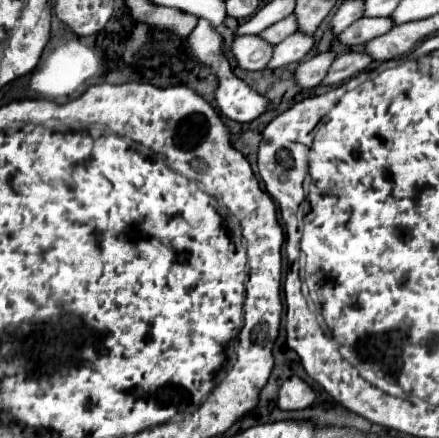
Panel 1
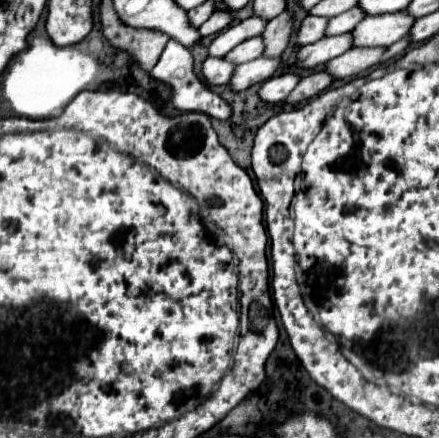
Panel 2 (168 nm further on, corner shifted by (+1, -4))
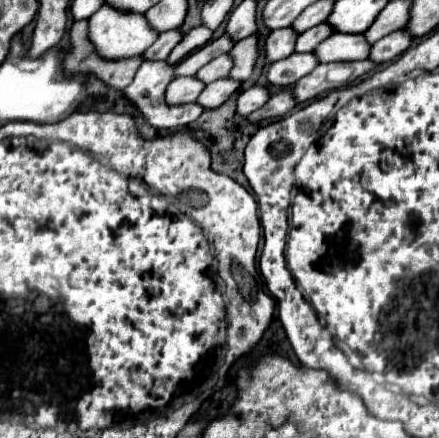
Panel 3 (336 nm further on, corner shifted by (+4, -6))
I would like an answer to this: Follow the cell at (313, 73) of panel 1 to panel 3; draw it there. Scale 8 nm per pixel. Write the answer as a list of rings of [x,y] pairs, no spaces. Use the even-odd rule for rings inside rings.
[[[252,86],[248,90],[244,90],[238,98],[238,114],[248,116],[252,112],[256,112],[260,106],[264,106],[270,98],[270,90],[264,86]]]

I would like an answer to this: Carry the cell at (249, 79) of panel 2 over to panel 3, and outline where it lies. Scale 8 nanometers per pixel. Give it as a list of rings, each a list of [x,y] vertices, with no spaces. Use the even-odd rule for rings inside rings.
[[[234,78],[216,80],[214,84],[208,84],[204,88],[204,92],[198,96],[196,102],[200,102],[200,106],[204,106],[204,108],[216,108],[216,106],[224,104],[240,86],[242,86],[242,82],[234,80]]]

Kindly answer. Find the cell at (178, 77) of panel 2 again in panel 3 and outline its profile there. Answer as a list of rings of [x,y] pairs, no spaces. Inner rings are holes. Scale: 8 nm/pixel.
[[[148,60],[140,66],[134,82],[124,90],[124,96],[138,106],[138,110],[144,114],[144,118],[156,128],[156,130],[174,130],[174,128],[182,128],[188,126],[190,122],[194,122],[200,114],[202,114],[202,106],[196,102],[184,104],[184,106],[170,106],[166,104],[166,88],[168,84],[176,78],[174,74],[174,64],[166,62],[166,60]]]

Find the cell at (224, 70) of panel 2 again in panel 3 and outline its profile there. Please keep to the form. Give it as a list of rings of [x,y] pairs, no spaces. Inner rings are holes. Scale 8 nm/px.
[[[180,76],[168,86],[166,100],[168,104],[188,104],[194,102],[204,88],[204,82],[196,76]]]

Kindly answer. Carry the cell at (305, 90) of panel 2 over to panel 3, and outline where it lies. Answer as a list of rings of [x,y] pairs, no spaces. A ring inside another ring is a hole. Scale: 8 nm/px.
[[[282,88],[276,92],[260,110],[248,116],[250,122],[260,122],[260,120],[270,120],[270,118],[282,118],[290,114],[298,106],[298,100],[292,94],[292,88]]]

